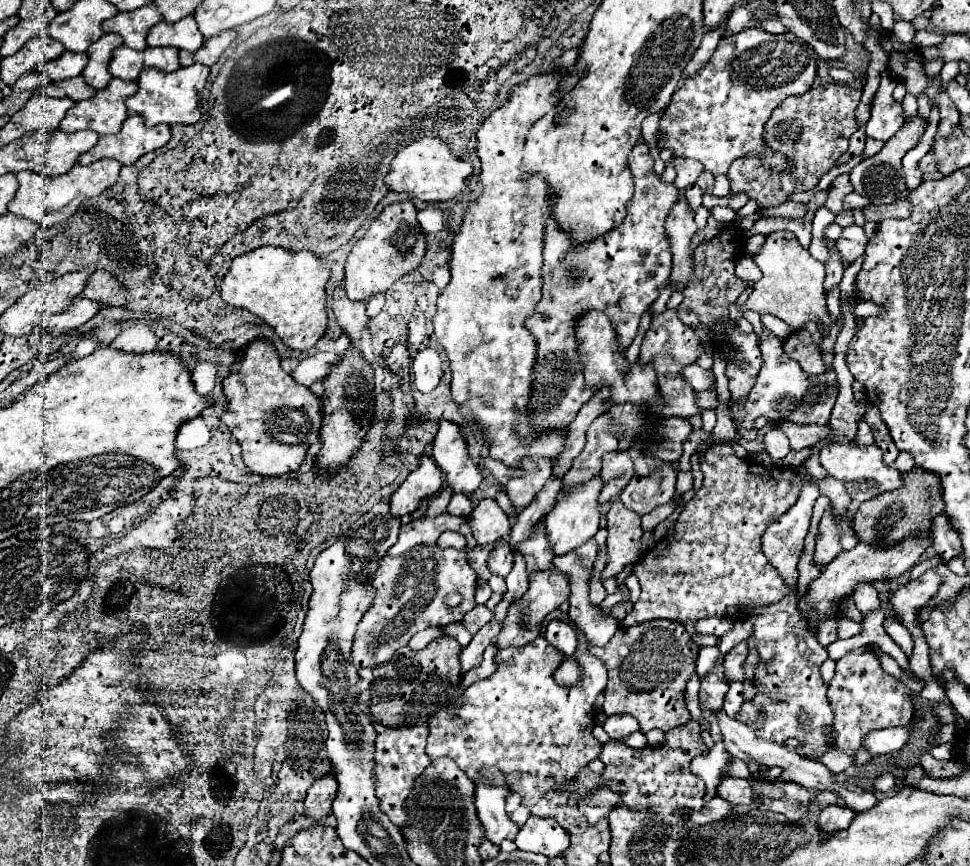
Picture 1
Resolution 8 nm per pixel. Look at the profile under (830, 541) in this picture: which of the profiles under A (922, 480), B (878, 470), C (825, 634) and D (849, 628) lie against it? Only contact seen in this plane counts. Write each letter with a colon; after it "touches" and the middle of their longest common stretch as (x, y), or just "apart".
A: touches (852, 529)
B: apart
C: apart
D: apart

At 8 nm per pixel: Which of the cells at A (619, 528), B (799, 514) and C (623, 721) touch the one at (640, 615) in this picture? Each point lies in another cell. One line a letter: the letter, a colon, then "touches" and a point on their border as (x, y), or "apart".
A: touches (637, 559)
B: touches (767, 529)
C: apart

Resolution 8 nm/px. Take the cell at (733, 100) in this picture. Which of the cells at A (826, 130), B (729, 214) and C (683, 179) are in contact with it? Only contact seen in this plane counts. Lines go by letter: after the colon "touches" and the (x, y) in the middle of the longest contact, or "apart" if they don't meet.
A: touches (765, 145)
B: apart
C: touches (692, 159)

